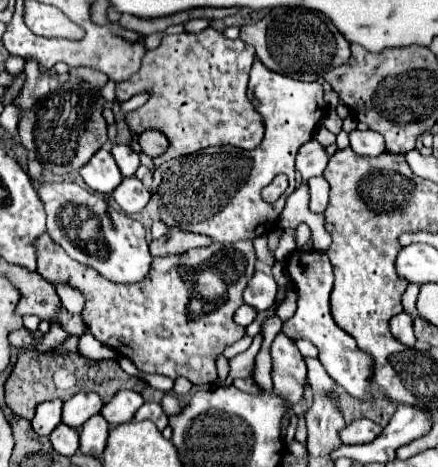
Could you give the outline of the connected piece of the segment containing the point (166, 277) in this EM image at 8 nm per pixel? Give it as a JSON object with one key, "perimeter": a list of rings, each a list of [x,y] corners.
{"perimeter":[[[47,232],[37,238],[37,272],[51,284],[69,282],[77,286],[85,296],[83,320],[97,340],[111,346],[119,356],[127,356],[143,372],[157,372],[169,378],[185,376],[195,386],[211,384],[217,378],[215,358],[239,338],[245,336],[245,328],[233,322],[235,310],[243,304],[243,288],[255,272],[255,248],[251,240],[241,240],[237,244],[217,244],[207,248],[195,248],[179,256],[163,256],[153,260],[151,272],[143,282],[137,284],[113,284],[103,278],[95,268],[81,264],[65,254],[65,250],[55,244]]]}

